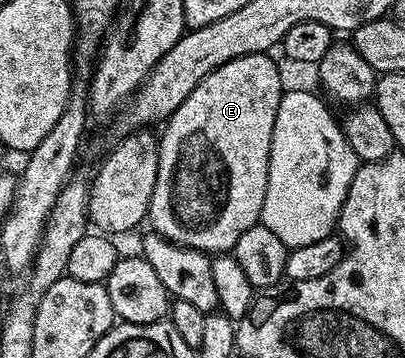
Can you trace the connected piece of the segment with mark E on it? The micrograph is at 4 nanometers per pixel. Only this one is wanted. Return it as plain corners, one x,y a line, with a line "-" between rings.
254,53
217,67
217,71
205,75
193,87
185,103
167,118
159,137
157,183
153,183
149,214
149,225
154,232
208,255
227,255
249,227
260,224
271,162
273,123
285,92
279,65
273,58
266,53

